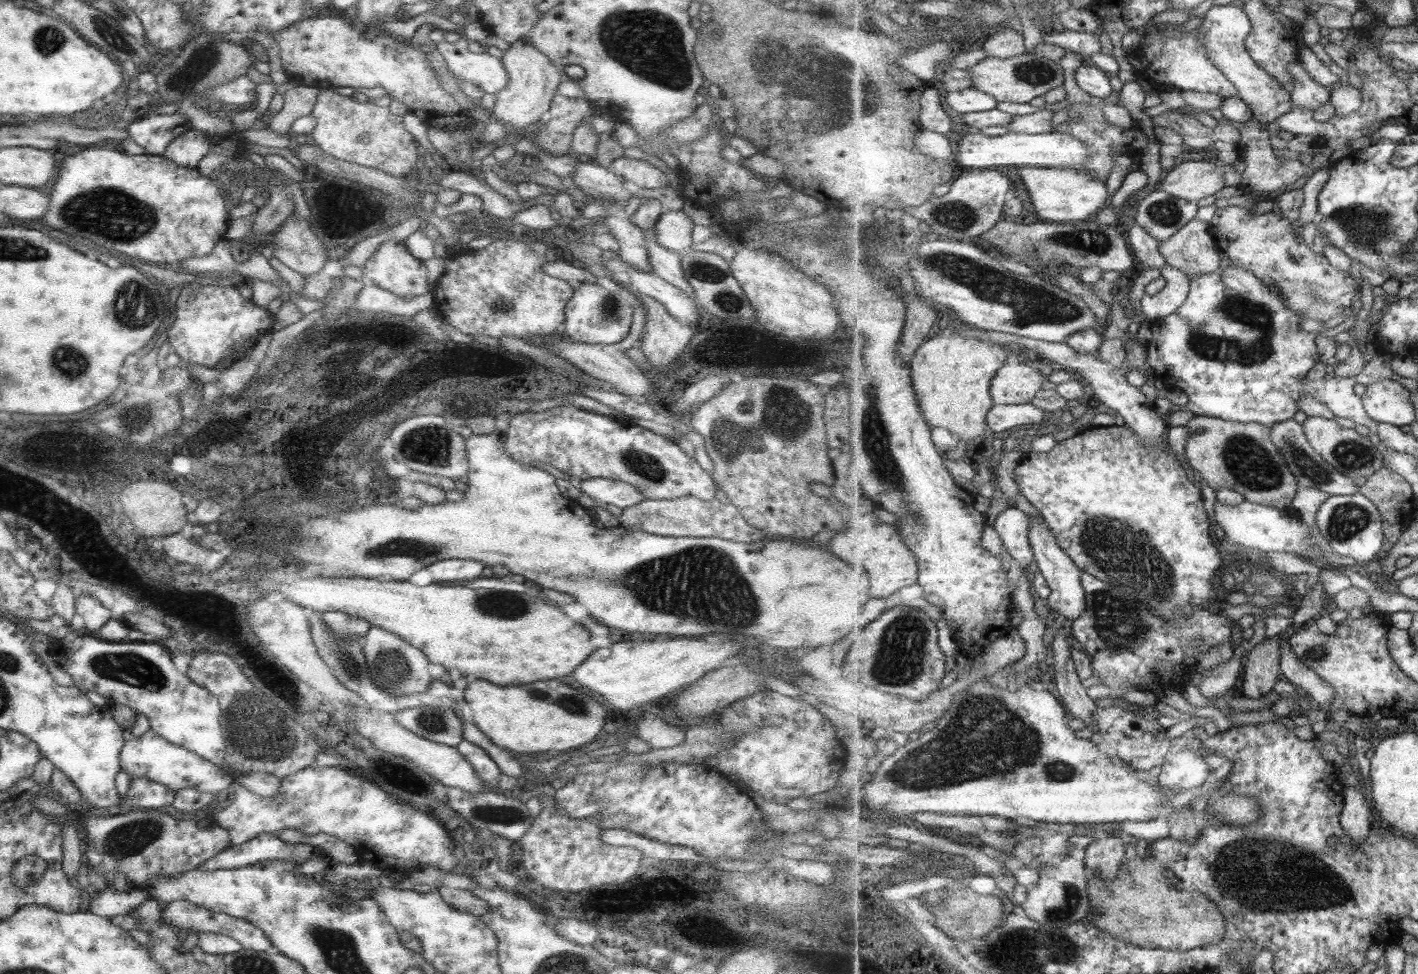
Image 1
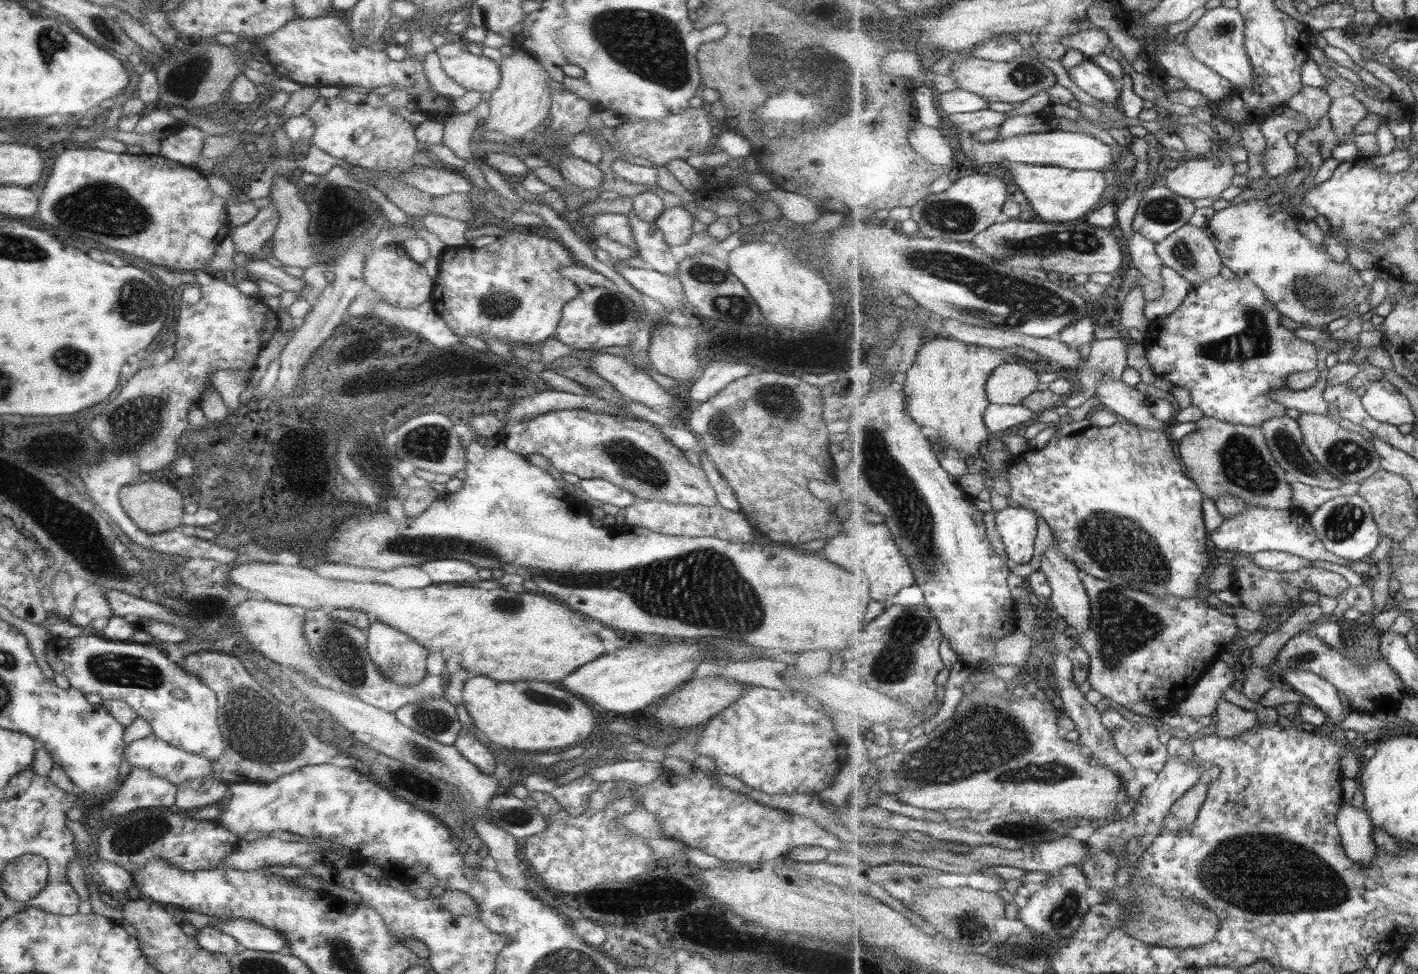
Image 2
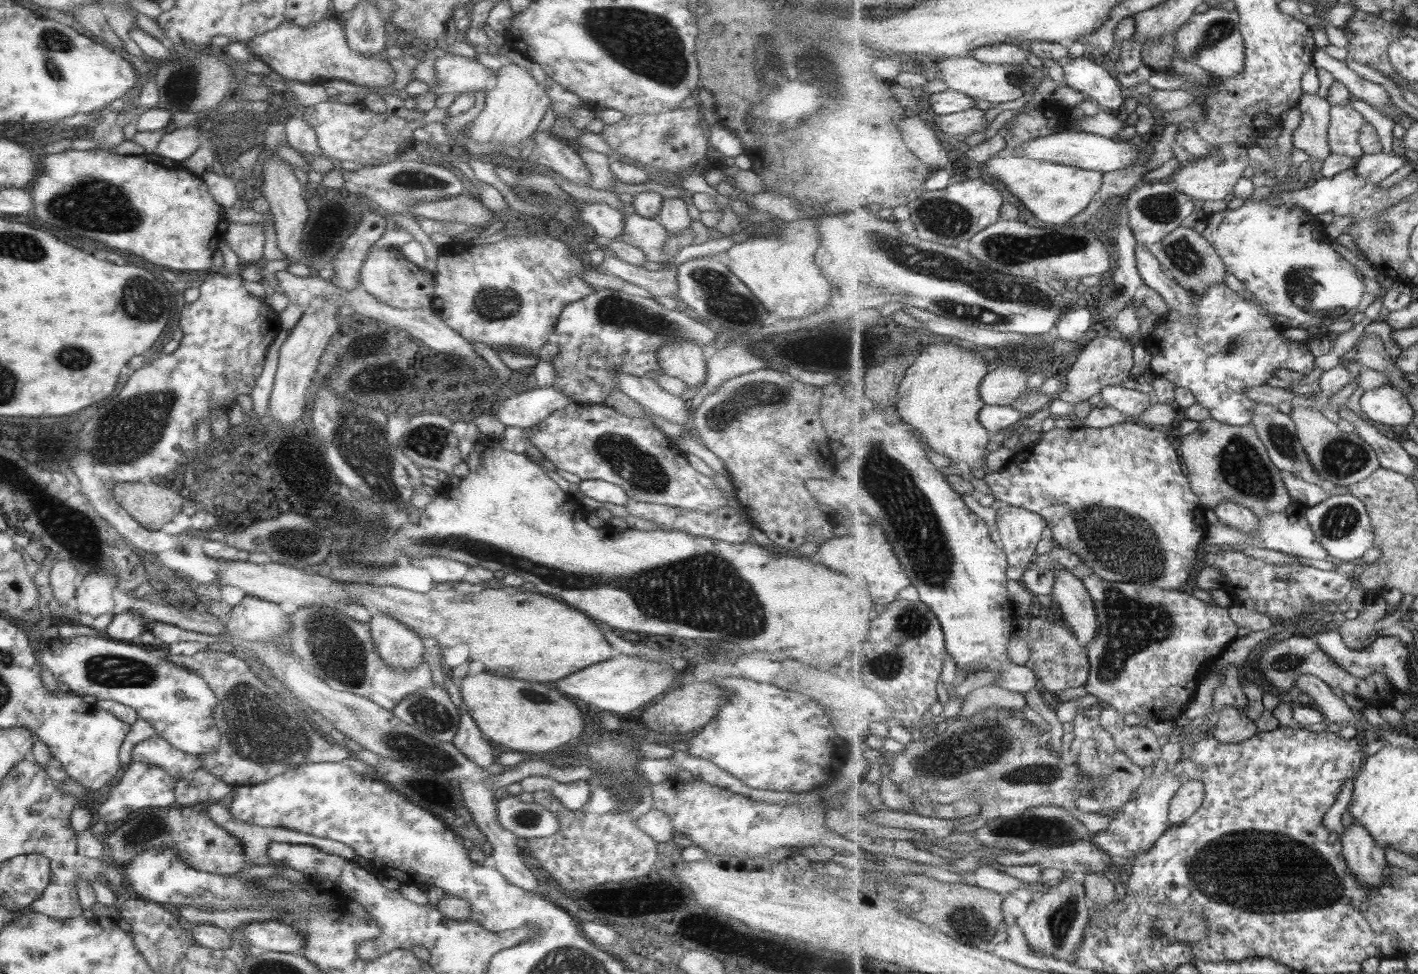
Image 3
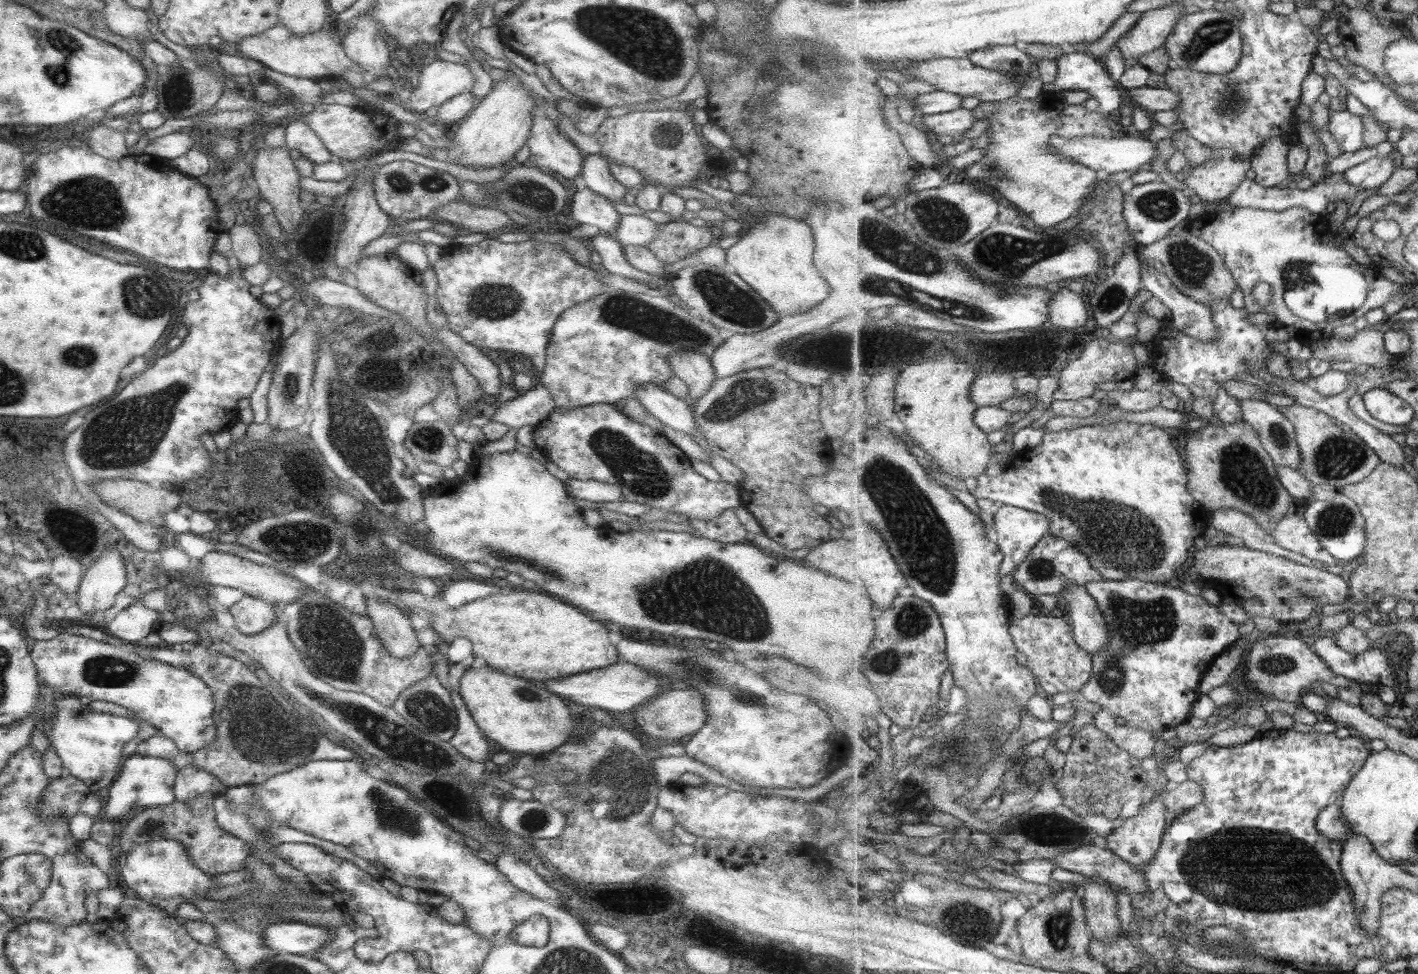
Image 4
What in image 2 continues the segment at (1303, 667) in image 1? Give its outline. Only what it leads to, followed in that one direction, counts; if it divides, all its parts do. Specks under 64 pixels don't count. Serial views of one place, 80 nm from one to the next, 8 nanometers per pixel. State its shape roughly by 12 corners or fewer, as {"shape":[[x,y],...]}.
{"shape":[[1290,668],[1285,685],[1310,698],[1334,725],[1351,712],[1338,688],[1318,674]]}

